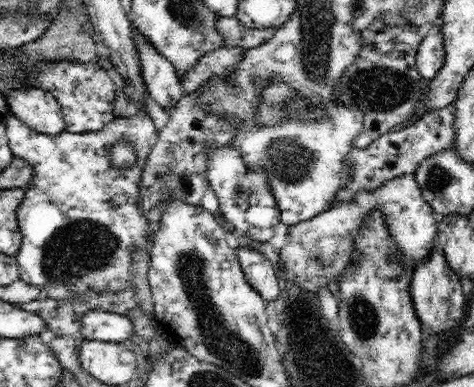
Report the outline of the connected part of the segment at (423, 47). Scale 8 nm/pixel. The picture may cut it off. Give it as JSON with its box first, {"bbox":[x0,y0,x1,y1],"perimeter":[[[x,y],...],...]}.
{"bbox":[415,25,446,80],"perimeter":[[[435,25],[419,44],[415,61],[420,75],[424,79],[432,80],[442,68],[446,58],[444,39],[442,38],[442,25]]]}

